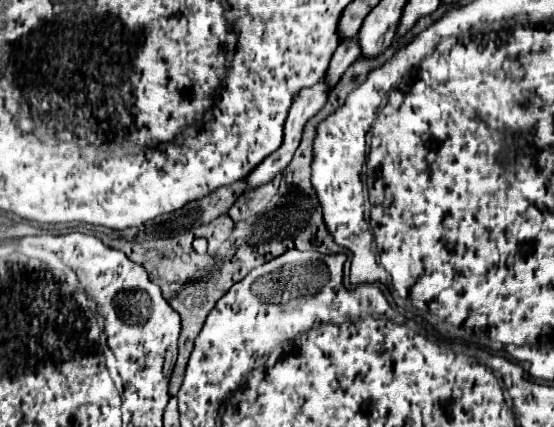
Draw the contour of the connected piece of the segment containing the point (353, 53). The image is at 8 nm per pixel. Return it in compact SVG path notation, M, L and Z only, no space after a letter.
M342 40L342 44L336 48L330 64L328 64L328 70L326 70L326 84L328 88L332 88L340 76L346 72L346 68L358 58L358 44L356 40Z

